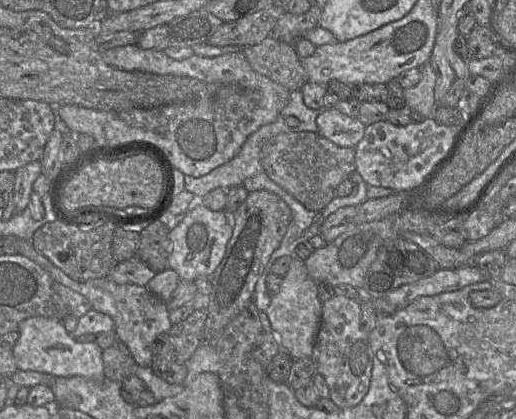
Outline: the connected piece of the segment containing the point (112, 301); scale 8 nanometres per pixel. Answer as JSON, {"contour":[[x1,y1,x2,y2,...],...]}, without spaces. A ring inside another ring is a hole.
{"contour":[[18,240,18,253,31,259,46,270,55,282,58,282,88,299,92,309,109,315,115,322,118,340,129,348,133,359,141,367,151,367,152,345,158,335,168,333,172,327,169,309,165,301,152,293,146,286,136,284,117,284,108,277,91,279,84,282,75,281,48,258,39,253,31,241]]}

